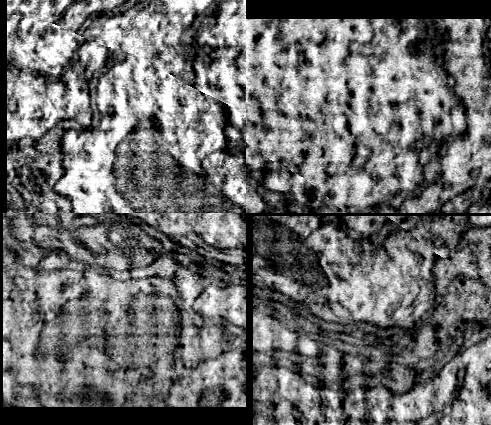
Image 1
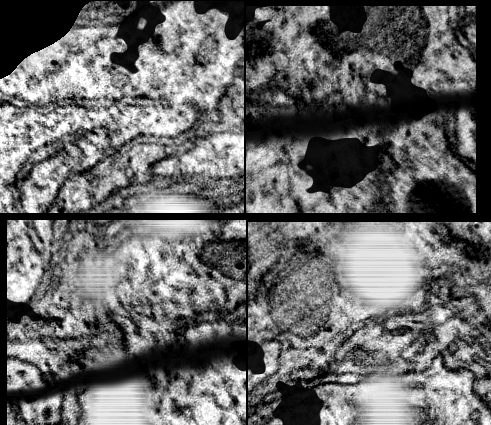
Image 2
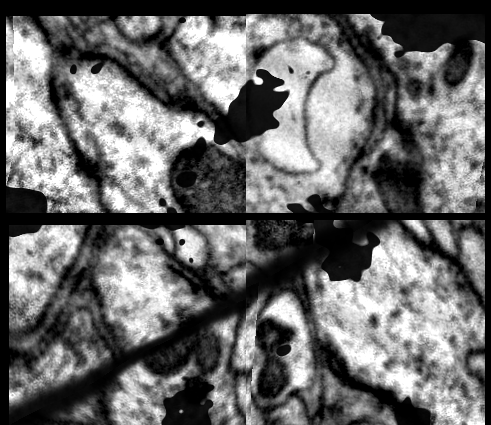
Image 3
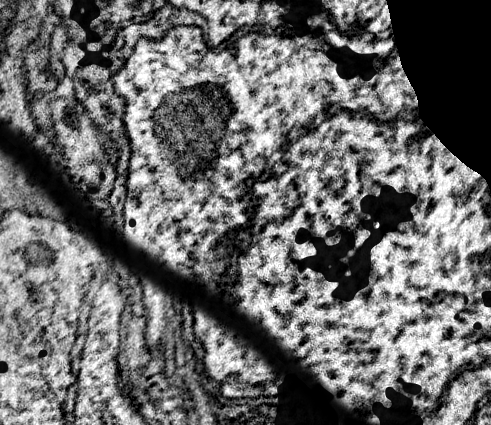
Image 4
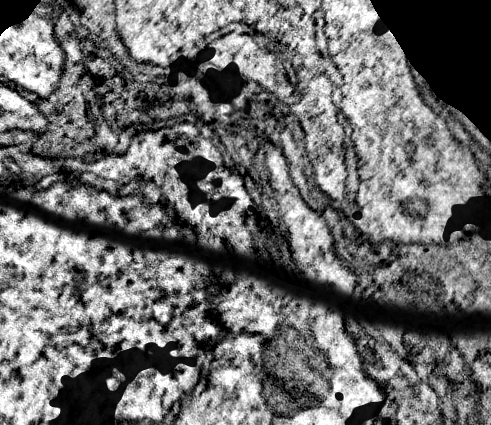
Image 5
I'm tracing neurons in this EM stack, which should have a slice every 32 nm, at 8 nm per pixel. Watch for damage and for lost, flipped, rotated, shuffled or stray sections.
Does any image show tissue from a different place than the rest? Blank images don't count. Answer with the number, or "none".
3

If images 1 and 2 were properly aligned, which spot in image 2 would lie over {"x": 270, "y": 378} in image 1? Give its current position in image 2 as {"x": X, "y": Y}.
{"x": 183, "y": 121}

